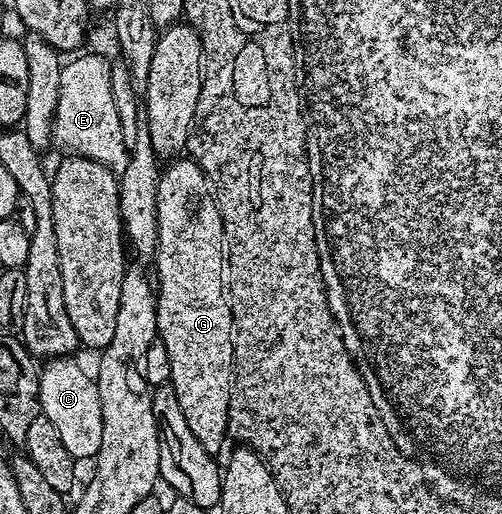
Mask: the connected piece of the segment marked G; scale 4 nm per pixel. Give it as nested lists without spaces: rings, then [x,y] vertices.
[[[177,157],[162,170],[159,189],[157,190],[157,220],[159,221],[159,237],[157,238],[157,253],[155,256],[155,271],[157,267],[157,279],[155,275],[157,333],[159,342],[167,345],[167,357],[171,361],[171,377],[169,378],[169,383],[175,389],[175,397],[179,397],[179,406],[183,409],[183,417],[187,417],[187,425],[191,429],[191,433],[195,433],[195,438],[203,445],[203,449],[207,449],[209,455],[217,457],[220,456],[221,446],[225,443],[225,435],[227,439],[227,436],[230,434],[229,406],[231,405],[233,372],[235,370],[233,366],[233,308],[227,294],[227,279],[223,274],[227,267],[227,251],[223,246],[225,226],[221,220],[221,210],[217,207],[217,201],[214,192],[211,190],[209,179],[203,173],[203,169],[197,163],[196,159],[192,157]]]

